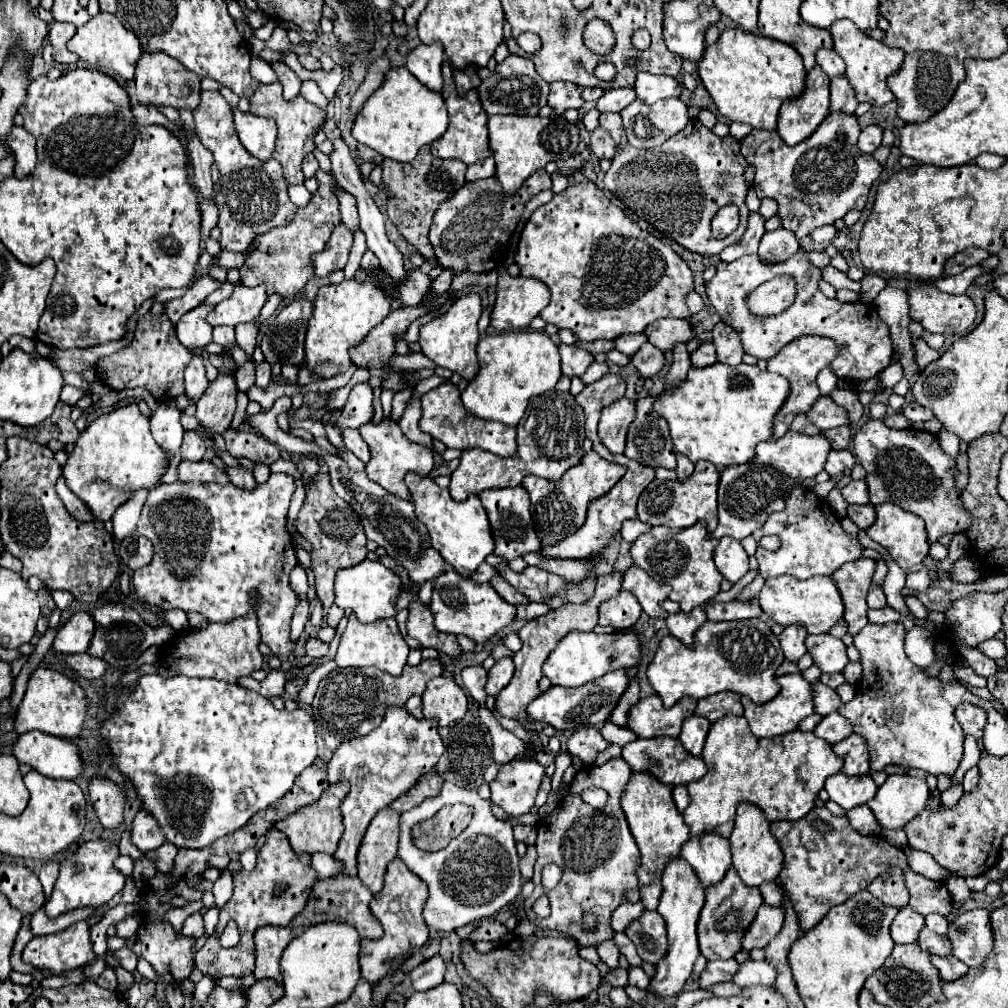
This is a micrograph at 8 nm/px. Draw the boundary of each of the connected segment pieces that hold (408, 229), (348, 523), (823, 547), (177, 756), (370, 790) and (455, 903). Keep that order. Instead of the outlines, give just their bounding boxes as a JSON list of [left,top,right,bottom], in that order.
[[381,146,467,264],[295,472,367,610],[753,486,865,580],[101,674,317,848],[327,706,445,876],[399,782,521,930]]

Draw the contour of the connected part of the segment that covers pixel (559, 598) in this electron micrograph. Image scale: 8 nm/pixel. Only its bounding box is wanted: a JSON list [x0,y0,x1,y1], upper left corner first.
[495,562,595,610]

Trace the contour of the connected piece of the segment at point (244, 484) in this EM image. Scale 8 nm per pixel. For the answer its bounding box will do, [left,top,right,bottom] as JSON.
[227,468,257,490]

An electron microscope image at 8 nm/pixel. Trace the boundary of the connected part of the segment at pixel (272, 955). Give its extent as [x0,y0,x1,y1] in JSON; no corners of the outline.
[255,926,297,982]

